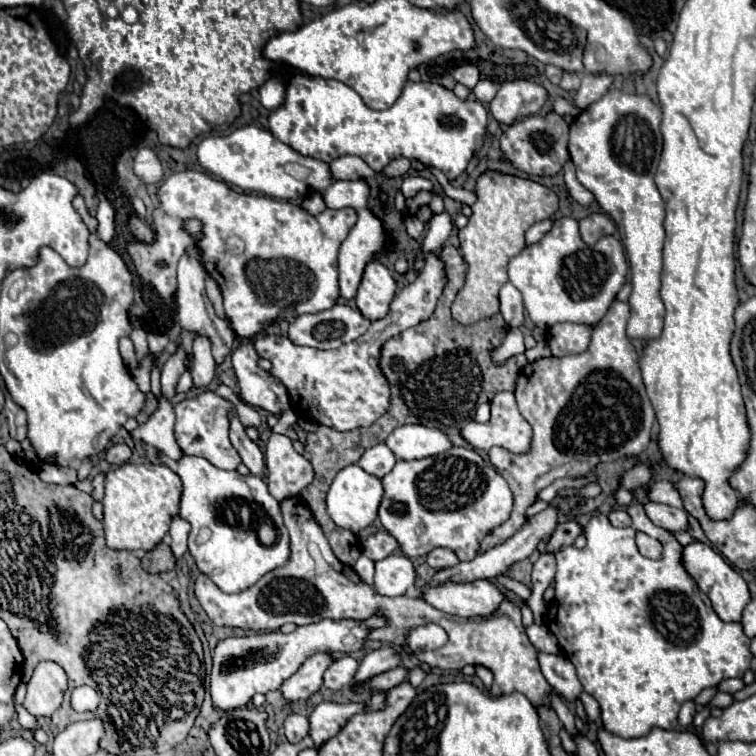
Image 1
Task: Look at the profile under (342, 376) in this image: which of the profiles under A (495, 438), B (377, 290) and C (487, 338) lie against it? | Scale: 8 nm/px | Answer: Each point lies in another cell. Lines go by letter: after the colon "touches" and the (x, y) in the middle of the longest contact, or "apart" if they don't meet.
A: apart
B: touches (388, 309)
C: touches (410, 327)

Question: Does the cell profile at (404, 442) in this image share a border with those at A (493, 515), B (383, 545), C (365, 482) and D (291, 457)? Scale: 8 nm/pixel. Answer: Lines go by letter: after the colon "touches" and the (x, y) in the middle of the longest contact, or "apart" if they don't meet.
A: touches (425, 456)
B: apart
C: apart
D: apart

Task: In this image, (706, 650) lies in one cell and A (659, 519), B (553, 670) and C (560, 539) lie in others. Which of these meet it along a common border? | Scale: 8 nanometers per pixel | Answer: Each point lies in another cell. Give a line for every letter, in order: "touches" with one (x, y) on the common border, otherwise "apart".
A: touches (652, 521)
B: touches (575, 670)
C: touches (564, 546)

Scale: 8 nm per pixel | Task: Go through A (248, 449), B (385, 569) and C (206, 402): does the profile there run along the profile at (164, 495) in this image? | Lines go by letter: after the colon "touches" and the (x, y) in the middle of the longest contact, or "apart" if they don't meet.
A: apart
B: apart
C: apart

